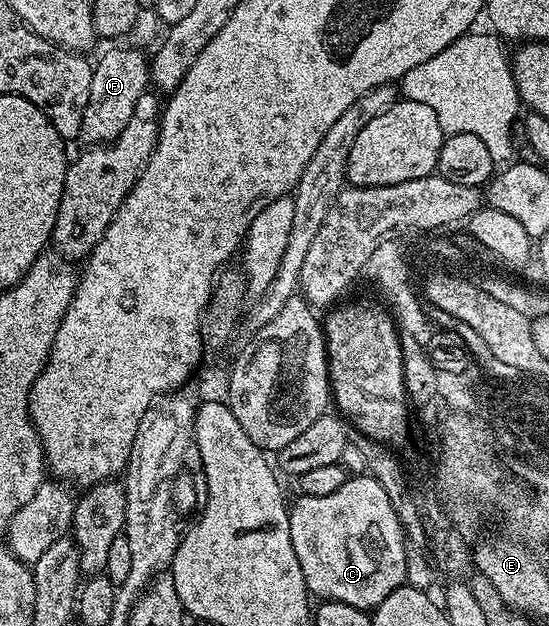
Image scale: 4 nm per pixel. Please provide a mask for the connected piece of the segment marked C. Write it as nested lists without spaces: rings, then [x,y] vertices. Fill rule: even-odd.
[[[351,475],[332,494],[299,495],[298,501],[289,505],[292,550],[296,550],[311,597],[373,610],[406,584],[408,539],[397,520],[391,493],[376,477]]]

